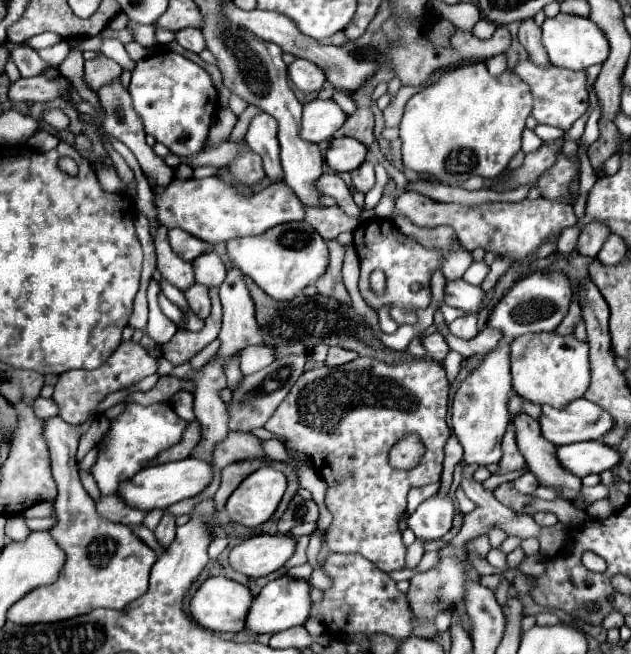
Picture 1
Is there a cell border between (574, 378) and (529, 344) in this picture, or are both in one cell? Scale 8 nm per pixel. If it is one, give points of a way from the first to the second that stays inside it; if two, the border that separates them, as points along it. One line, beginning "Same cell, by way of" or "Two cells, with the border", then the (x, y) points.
Same cell, by way of (559, 373)

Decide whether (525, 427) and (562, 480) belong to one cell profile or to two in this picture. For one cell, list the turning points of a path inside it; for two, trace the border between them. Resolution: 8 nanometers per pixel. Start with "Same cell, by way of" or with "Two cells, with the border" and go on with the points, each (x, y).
Same cell, by way of (540, 457)

